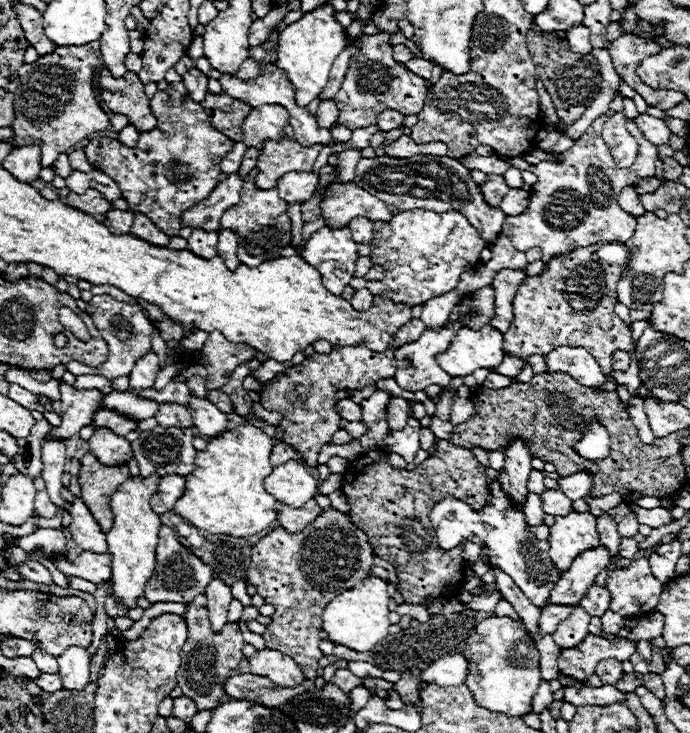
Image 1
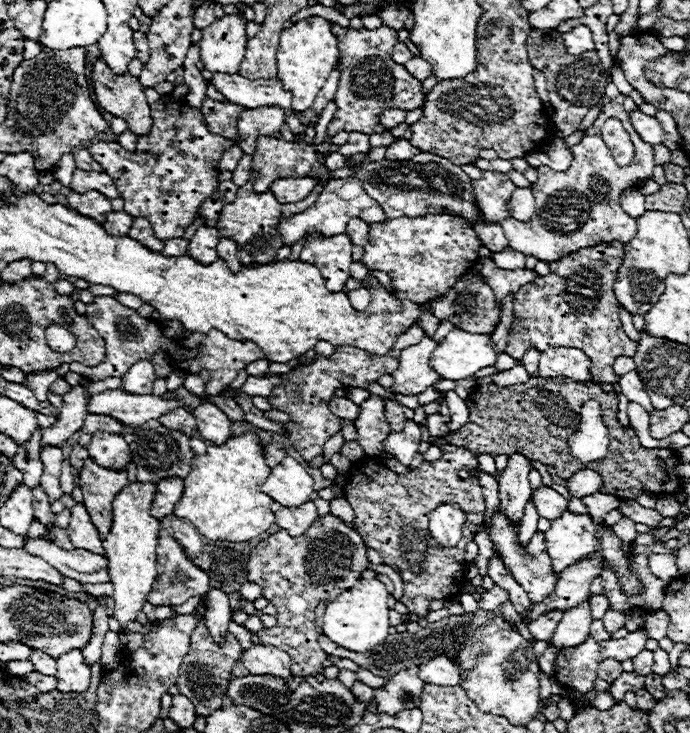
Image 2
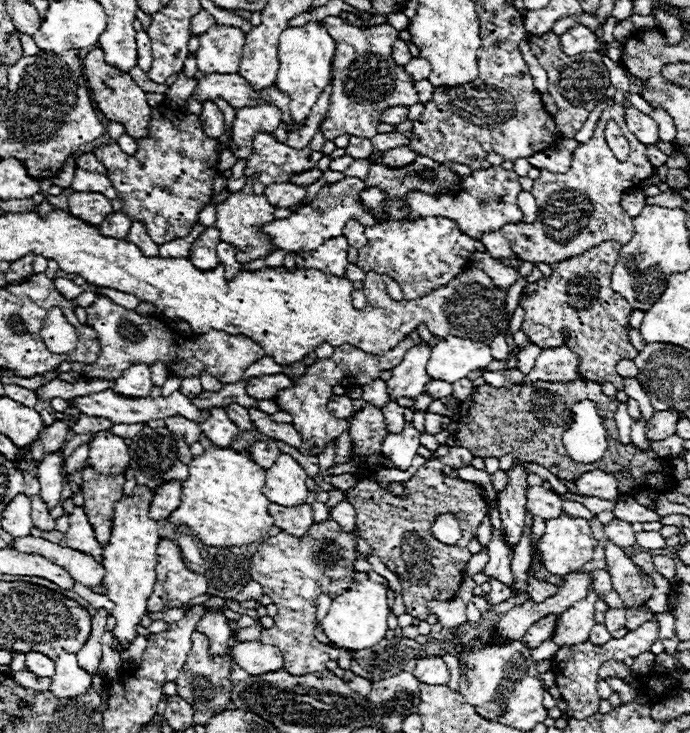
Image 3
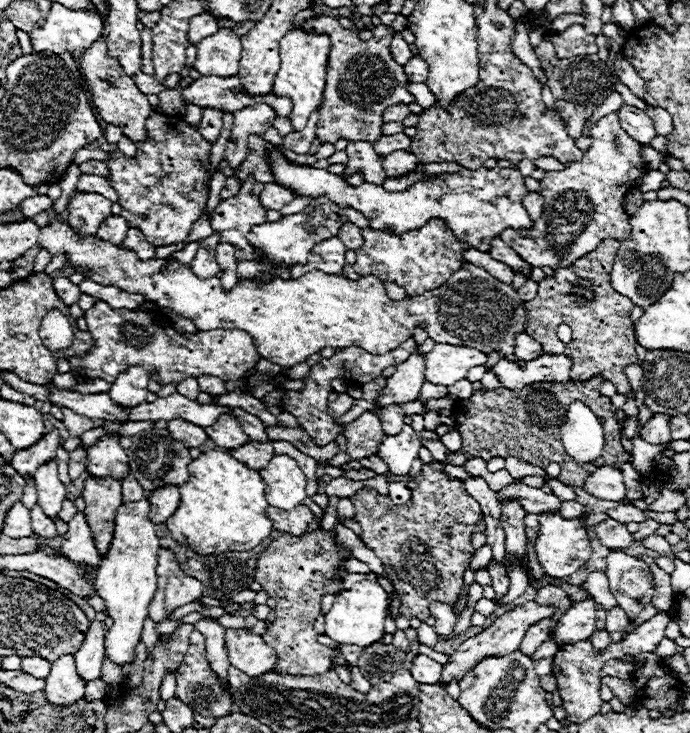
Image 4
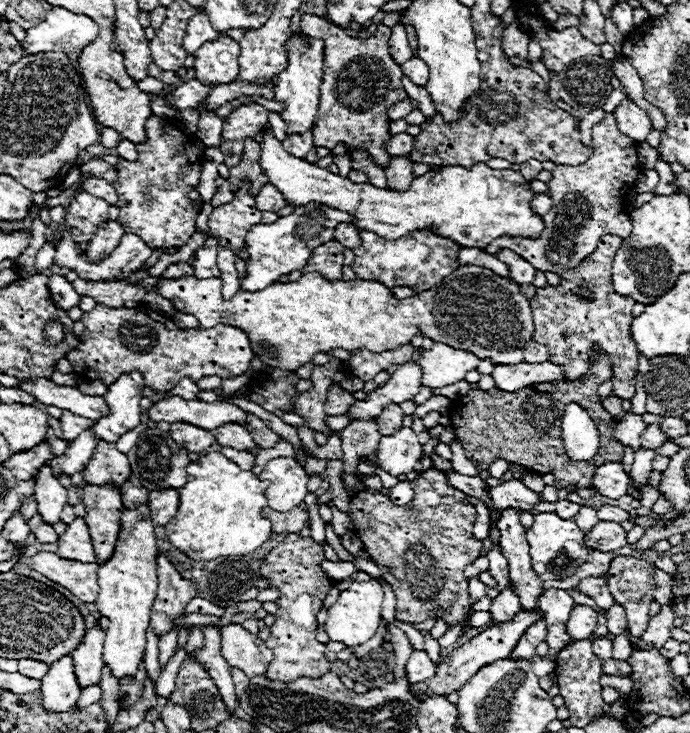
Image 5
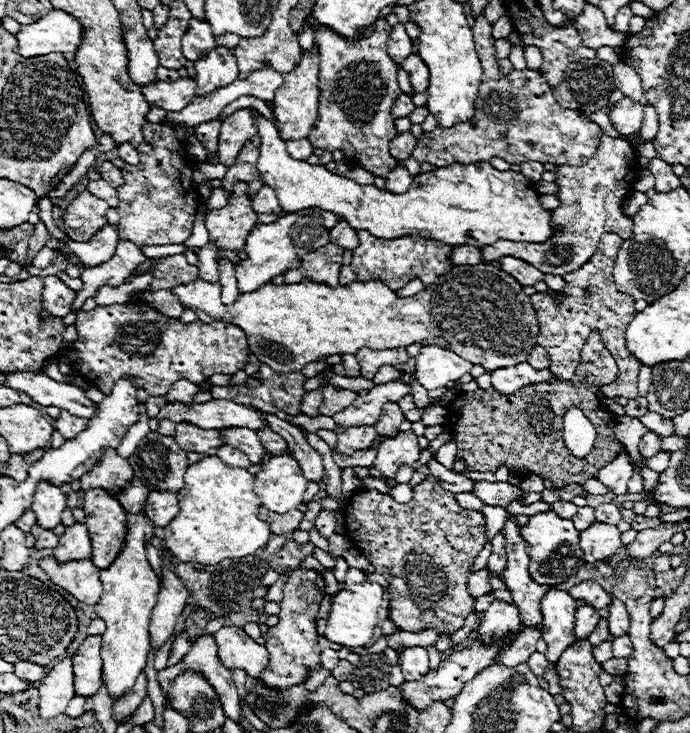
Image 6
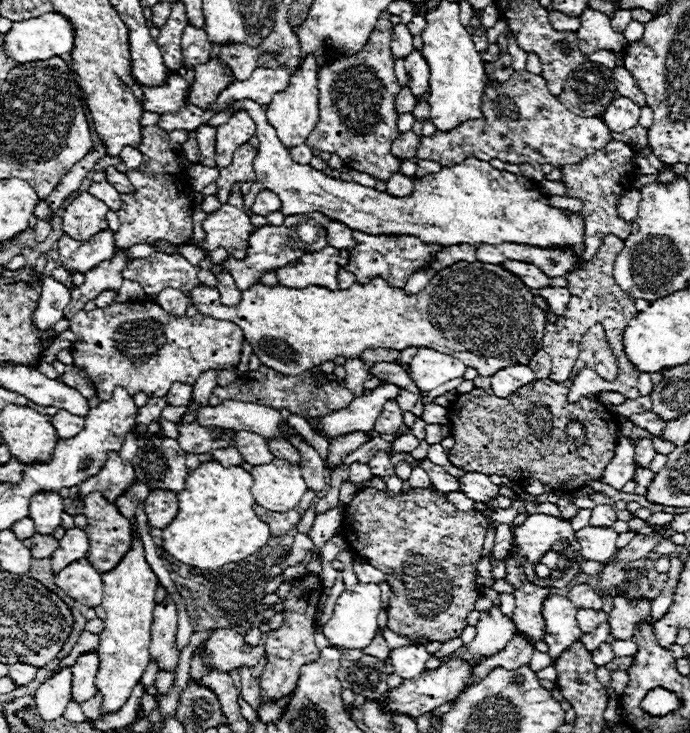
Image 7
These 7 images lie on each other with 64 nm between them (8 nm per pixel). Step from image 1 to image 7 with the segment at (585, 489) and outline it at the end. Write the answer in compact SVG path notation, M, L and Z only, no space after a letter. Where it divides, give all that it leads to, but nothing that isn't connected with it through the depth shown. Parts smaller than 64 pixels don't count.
M620 436L618 438L618 446L616 446L616 454L612 458L612 462L606 466L604 478L602 482L606 482L608 486L622 490L622 486L634 478L634 452L636 452L636 440L632 440L630 436Z

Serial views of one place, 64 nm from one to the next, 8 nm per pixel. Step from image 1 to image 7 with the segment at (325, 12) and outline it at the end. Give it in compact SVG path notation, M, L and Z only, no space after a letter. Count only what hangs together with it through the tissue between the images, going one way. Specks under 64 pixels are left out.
M308 54L300 66L300 70L290 78L288 90L276 94L276 98L266 108L266 118L272 126L276 126L276 134L280 134L284 146L290 150L292 146L300 146L306 142L310 132L318 122L318 64L312 54Z

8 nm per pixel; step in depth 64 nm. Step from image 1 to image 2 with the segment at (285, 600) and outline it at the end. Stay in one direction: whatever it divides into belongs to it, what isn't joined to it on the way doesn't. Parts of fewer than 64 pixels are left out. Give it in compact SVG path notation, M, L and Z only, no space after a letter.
M332 514L318 518L310 530L298 538L280 530L252 550L248 580L256 582L262 588L262 596L278 608L276 626L260 630L258 638L262 644L276 646L290 656L294 676L316 676L322 670L328 654L318 644L316 606L320 600L330 602L344 590L350 590L366 570L366 564L366 544L360 534Z

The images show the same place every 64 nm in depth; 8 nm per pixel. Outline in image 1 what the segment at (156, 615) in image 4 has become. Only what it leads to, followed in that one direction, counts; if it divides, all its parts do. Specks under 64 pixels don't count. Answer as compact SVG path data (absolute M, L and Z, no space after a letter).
M168 526L160 528L160 542L156 546L156 574L152 576L152 582L148 582L144 598L150 604L156 602L182 602L188 604L192 602L198 594L206 592L206 586L212 580L212 570L210 566L206 566L204 562L198 562L198 558L194 554L188 552L188 548L184 548L178 538L176 532Z

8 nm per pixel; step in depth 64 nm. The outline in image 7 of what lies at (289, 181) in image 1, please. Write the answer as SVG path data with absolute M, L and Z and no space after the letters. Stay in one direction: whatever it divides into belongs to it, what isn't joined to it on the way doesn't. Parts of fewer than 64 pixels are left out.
M264 190L264 192L256 194L256 200L254 200L254 204L252 204L250 210L252 210L252 214L266 216L266 214L270 214L270 212L280 210L280 200L278 200L278 196L276 196L274 192Z

